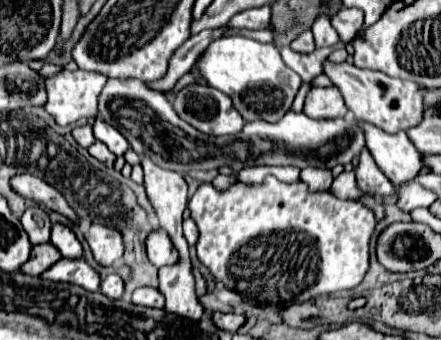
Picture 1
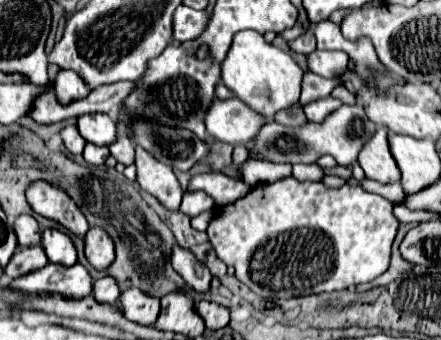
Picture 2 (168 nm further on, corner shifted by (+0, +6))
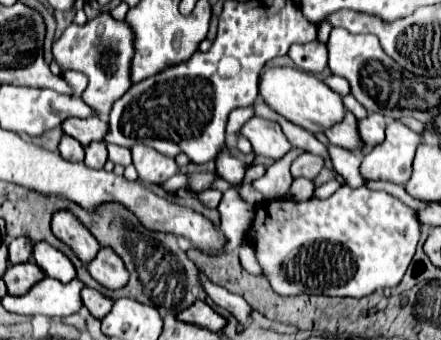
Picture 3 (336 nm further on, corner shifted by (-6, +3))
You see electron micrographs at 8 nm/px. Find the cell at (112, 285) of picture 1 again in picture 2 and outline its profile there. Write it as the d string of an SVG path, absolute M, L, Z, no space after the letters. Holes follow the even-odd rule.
M106 276L106 278L100 278L92 284L92 296L100 304L114 304L120 296L120 290L118 290L118 284L110 276Z

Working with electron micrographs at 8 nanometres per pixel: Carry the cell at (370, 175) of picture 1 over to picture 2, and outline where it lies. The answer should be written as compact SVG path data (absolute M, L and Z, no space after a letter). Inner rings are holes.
M378 128L376 134L362 146L358 154L358 164L364 170L366 178L376 180L380 184L390 184L400 180L398 166L390 156L388 128Z

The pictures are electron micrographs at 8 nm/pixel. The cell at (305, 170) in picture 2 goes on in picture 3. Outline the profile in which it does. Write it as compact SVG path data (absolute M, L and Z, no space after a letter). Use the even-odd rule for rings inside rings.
M298 177L294 179L292 187L290 187L290 197L294 199L310 199L314 195L314 181L306 179L306 177Z

